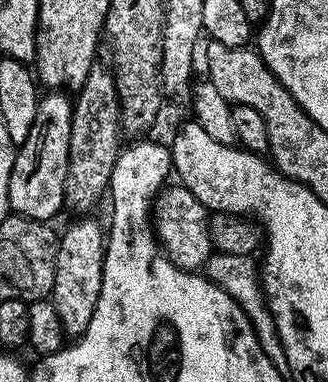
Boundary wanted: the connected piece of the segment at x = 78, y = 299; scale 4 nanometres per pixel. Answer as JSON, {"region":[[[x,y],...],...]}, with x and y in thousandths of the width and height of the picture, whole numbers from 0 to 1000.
{"region":[[[247,565],[180,613],[174,678],[168,681],[168,743],[155,788],[201,877],[244,880],[265,869],[277,827],[290,827],[290,796],[302,796],[302,764],[314,743],[323,605],[284,565]]]}

